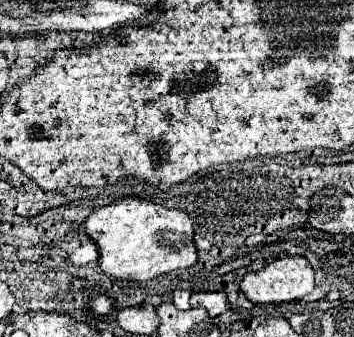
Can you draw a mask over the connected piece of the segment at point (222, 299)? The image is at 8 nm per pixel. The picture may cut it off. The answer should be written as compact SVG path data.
M194 292L190 298L190 306L206 308L212 318L220 316L222 312L226 312L230 308L224 292Z

